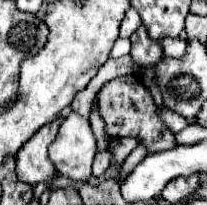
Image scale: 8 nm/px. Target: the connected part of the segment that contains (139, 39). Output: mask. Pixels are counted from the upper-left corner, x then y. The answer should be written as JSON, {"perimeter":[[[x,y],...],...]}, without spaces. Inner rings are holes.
{"perimeter":[[[139,26],[131,36],[131,58],[139,66],[155,66],[163,58],[159,42],[153,42],[143,26]]]}

